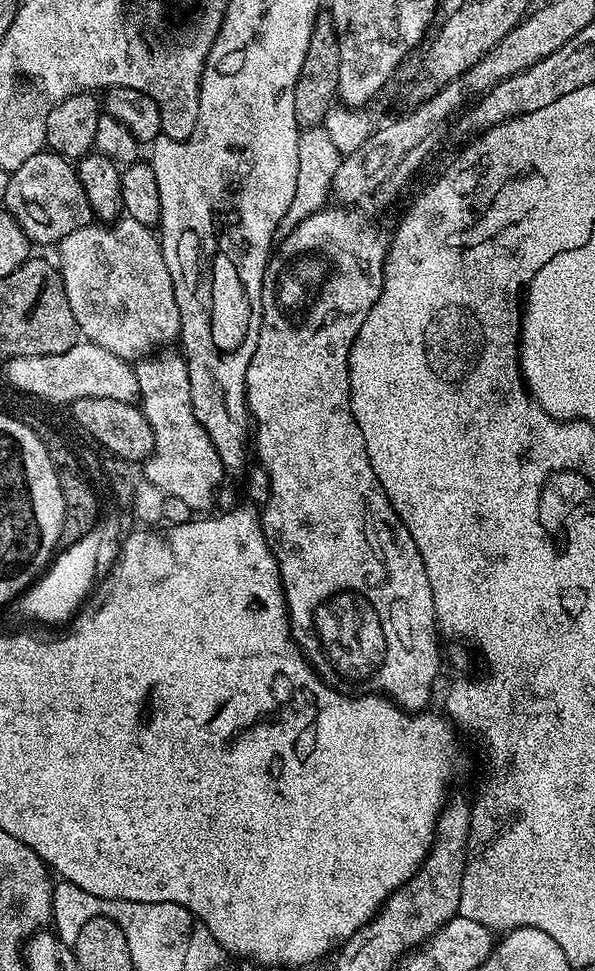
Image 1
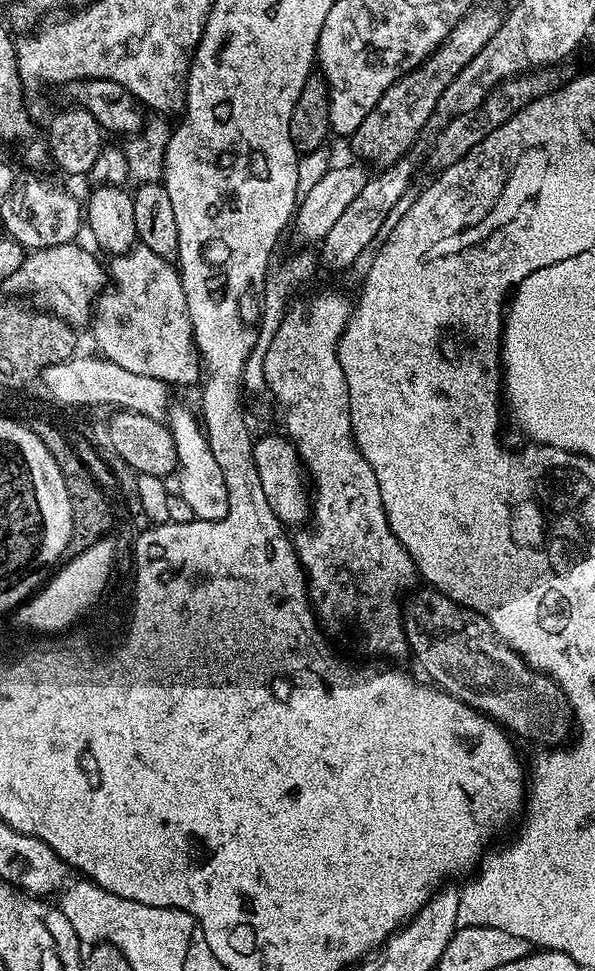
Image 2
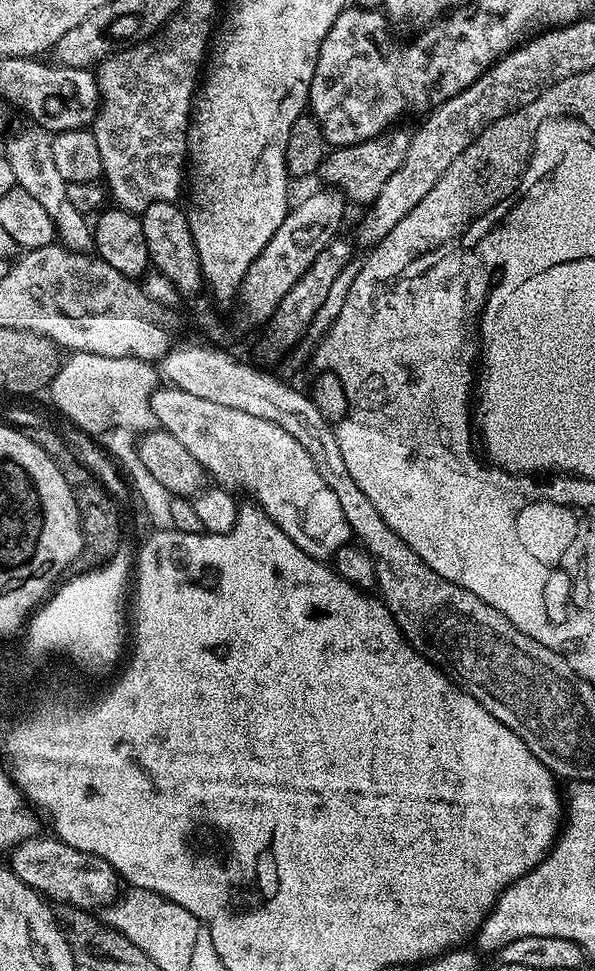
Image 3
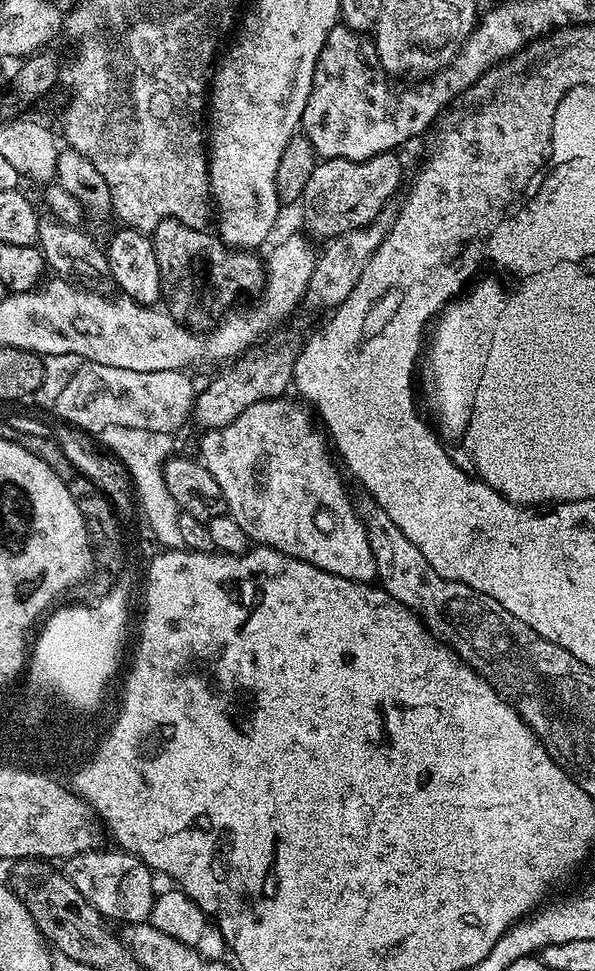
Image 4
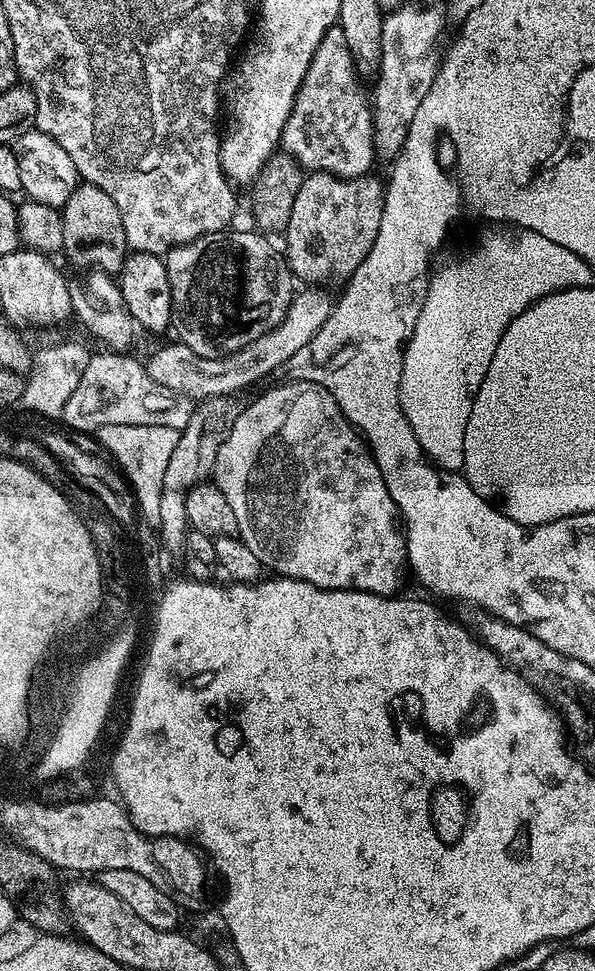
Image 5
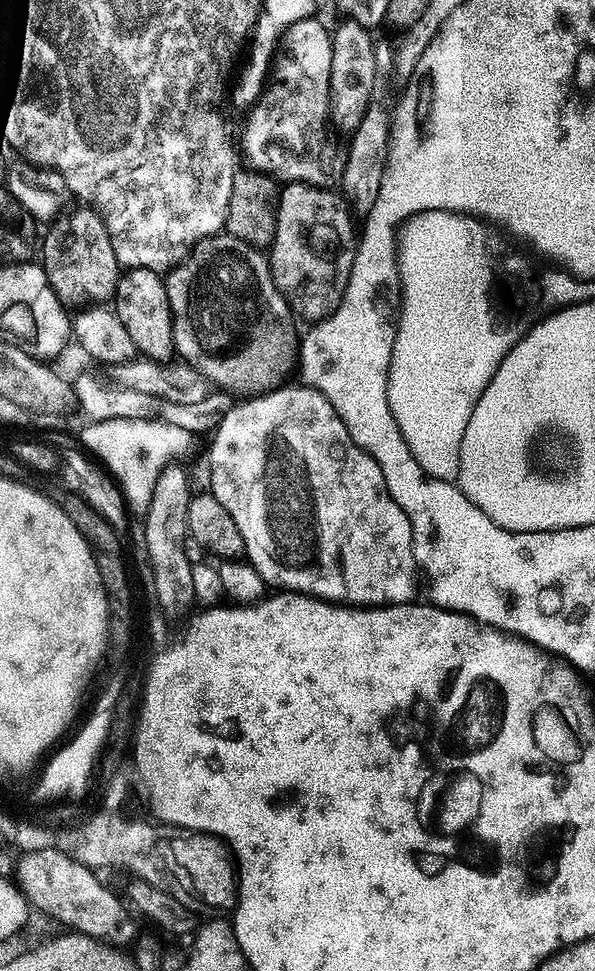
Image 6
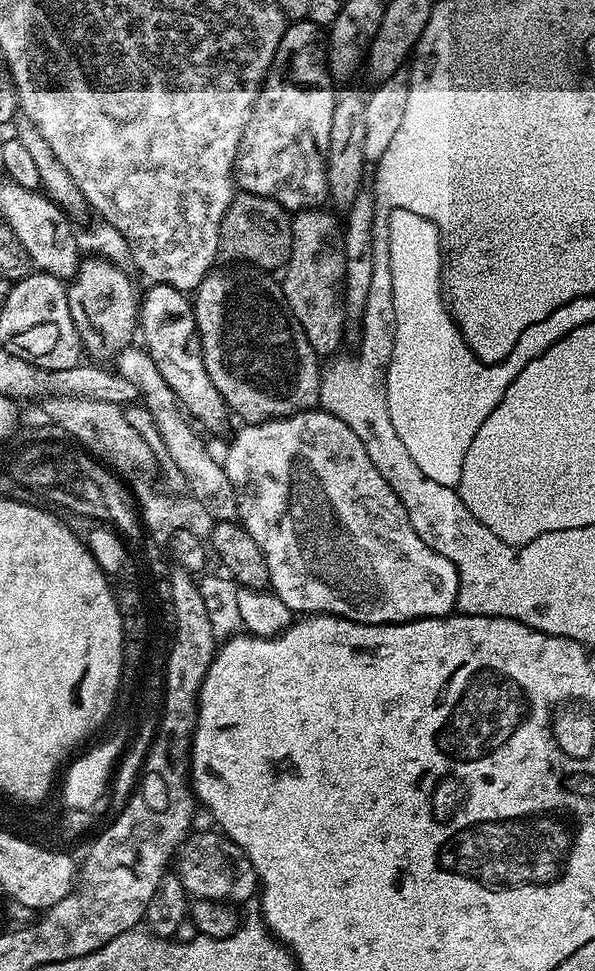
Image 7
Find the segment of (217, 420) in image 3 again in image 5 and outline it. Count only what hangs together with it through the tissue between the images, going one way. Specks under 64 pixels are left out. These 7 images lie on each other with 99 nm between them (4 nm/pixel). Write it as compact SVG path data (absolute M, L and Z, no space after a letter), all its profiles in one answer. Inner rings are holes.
M305 380L287 383L262 393L253 404L252 401L245 403L242 414L234 422L230 434L218 450L214 483L222 490L222 494L226 494L226 502L230 502L230 507L234 510L236 532L246 542L246 546L250 546L260 565L267 571L269 568L272 571L269 573L276 576L298 578L319 588L353 588L371 592L374 596L391 596L399 589L396 587L400 584L400 571L406 568L406 541L396 503L390 498L388 483L382 478L374 457L362 447L362 440L356 429L342 414L340 403L326 389Z

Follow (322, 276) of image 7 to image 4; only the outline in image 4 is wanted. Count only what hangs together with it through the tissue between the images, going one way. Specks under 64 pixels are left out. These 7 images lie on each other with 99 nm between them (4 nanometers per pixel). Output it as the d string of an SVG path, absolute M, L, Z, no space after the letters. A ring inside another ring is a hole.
M383 152L369 160L320 160L314 174L310 174L310 182L306 182L302 197L307 231L313 237L331 238L352 228L365 228L400 188L404 168L398 157L396 152Z

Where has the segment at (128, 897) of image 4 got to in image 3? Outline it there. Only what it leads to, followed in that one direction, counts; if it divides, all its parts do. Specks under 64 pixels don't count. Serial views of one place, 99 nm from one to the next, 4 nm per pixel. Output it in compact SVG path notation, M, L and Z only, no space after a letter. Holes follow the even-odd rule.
M38 834L11 849L12 873L22 882L26 882L26 886L30 886L49 901L58 900L62 906L85 910L94 910L98 904L107 905L117 897L120 879L108 862L94 854L74 850L74 846L51 835L48 835L49 837L44 835Z

